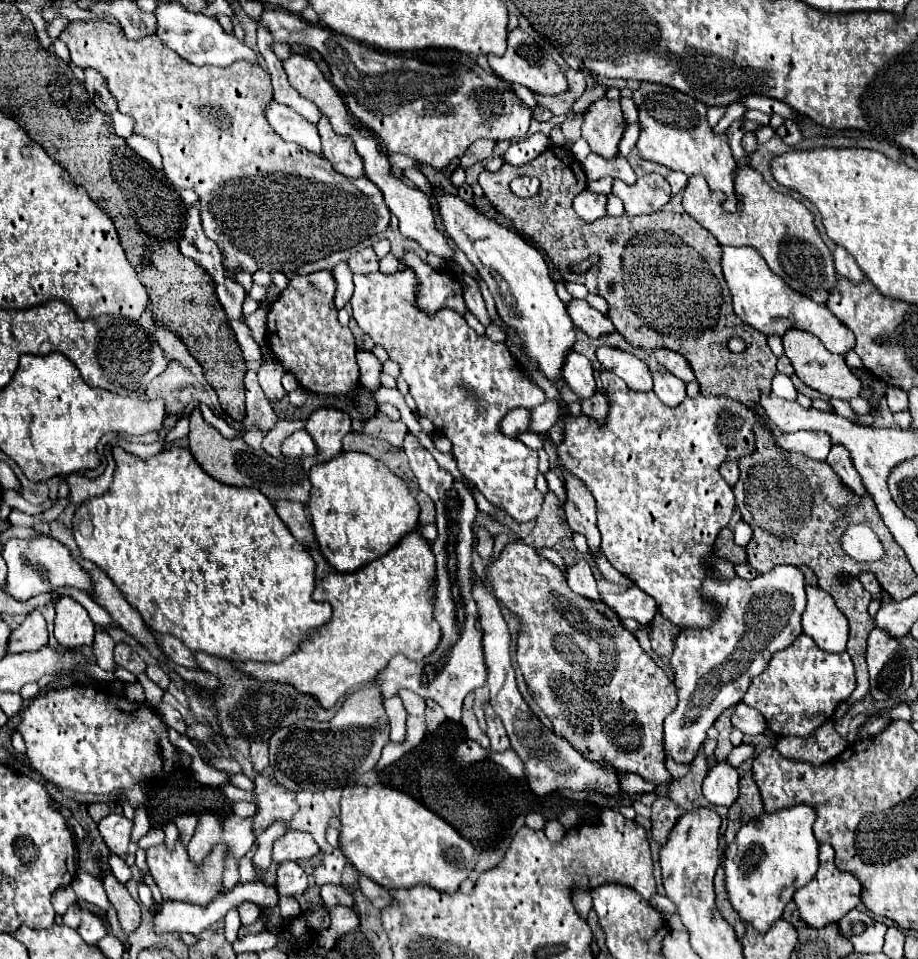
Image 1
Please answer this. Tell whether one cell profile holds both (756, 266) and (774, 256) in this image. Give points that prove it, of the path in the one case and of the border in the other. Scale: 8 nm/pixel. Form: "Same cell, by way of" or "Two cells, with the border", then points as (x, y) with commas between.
Two cells, with the border (721, 246), (755, 247), (768, 264), (768, 267), (776, 275), (779, 275), (794, 291), (807, 295), (818, 303), (826, 304)

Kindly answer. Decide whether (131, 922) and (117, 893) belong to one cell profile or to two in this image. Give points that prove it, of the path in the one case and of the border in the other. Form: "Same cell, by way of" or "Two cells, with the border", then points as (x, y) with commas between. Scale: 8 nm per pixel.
Same cell, by way of (122, 909)

